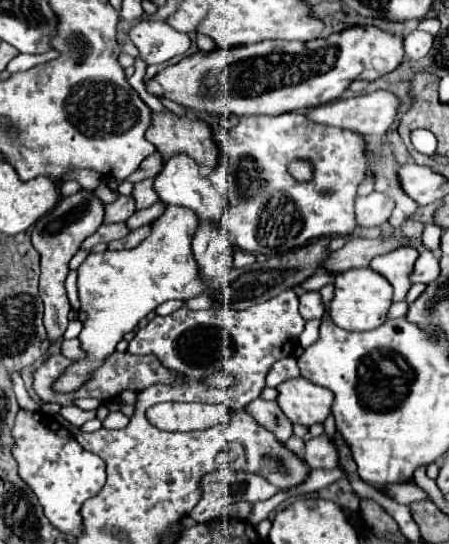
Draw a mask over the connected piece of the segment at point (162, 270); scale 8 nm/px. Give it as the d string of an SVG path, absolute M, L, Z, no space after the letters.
M166 206L164 214L152 224L148 238L144 242L140 242L136 248L106 250L100 254L90 254L84 260L84 264L78 268L78 292L80 292L82 310L88 312L88 320L84 322L78 340L80 340L80 348L84 350L86 356L76 360L74 364L70 364L64 370L64 374L60 374L60 378L56 378L52 390L58 390L62 394L80 390L84 386L84 382L88 378L92 378L92 374L98 370L98 366L102 366L105 359L114 354L116 344L124 338L124 334L132 332L138 326L138 322L148 312L152 312L158 304L162 304L166 300L188 300L188 298L202 294L202 290L208 286L208 282L204 282L204 278L200 278L200 268L196 266L194 254L190 250L190 242L196 232L196 220L198 218L196 218L196 214L192 214L192 210L184 210L182 206Z

